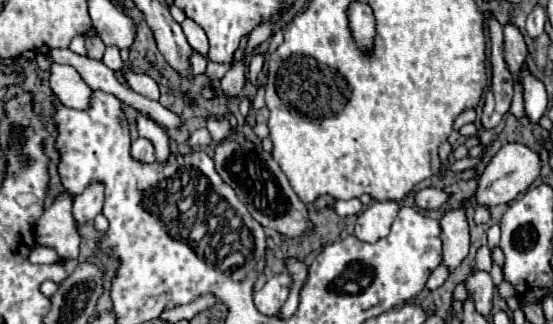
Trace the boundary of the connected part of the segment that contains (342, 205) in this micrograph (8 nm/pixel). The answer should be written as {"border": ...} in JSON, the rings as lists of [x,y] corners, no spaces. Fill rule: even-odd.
{"border":[[[337,200],[335,202],[335,212],[339,216],[353,216],[353,208],[355,210],[361,210],[361,204],[359,202],[353,202],[353,200]]]}

